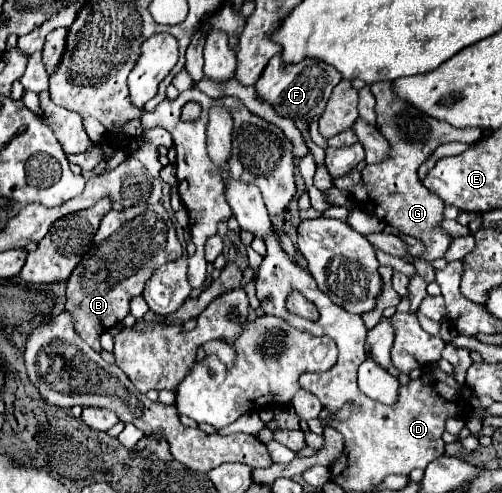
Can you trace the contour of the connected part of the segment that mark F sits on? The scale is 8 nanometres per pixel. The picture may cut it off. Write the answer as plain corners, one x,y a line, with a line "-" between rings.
278,54
268,62
260,80
254,84
254,88
256,88
258,96
262,96
262,100
270,102
280,116
288,116
292,120
298,120
298,118
310,120
324,112
326,100
330,98
332,88
340,80
342,80
340,72
334,66
324,64
322,60
302,60
298,64
286,64
286,62
282,62
282,58

